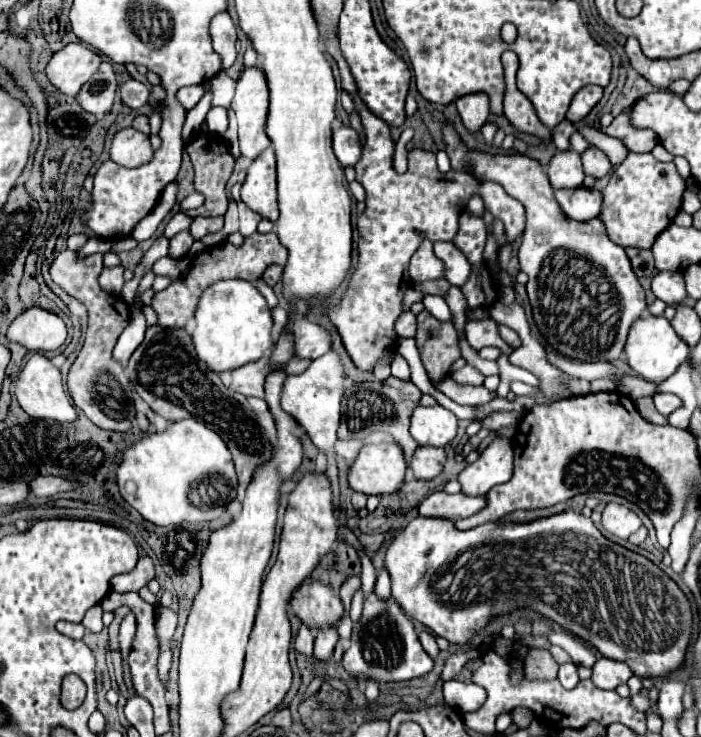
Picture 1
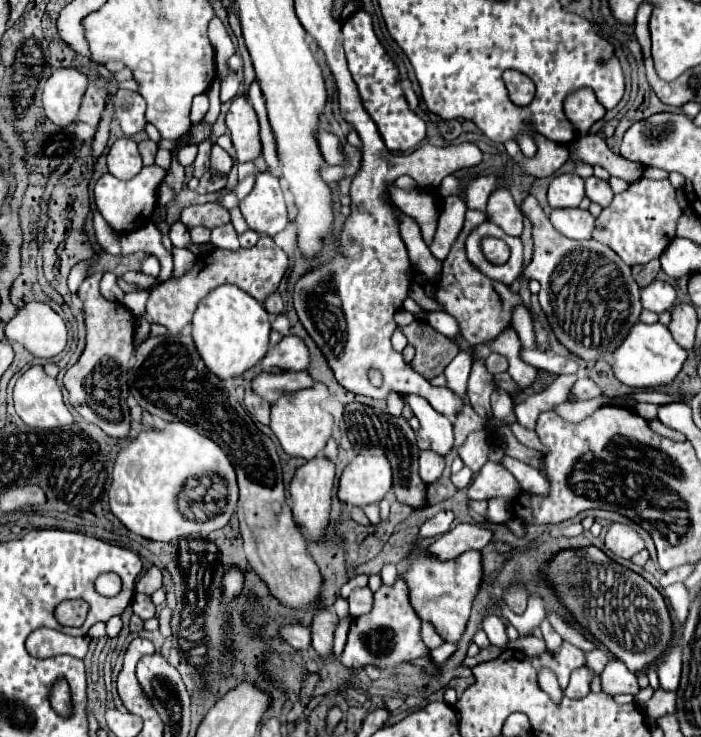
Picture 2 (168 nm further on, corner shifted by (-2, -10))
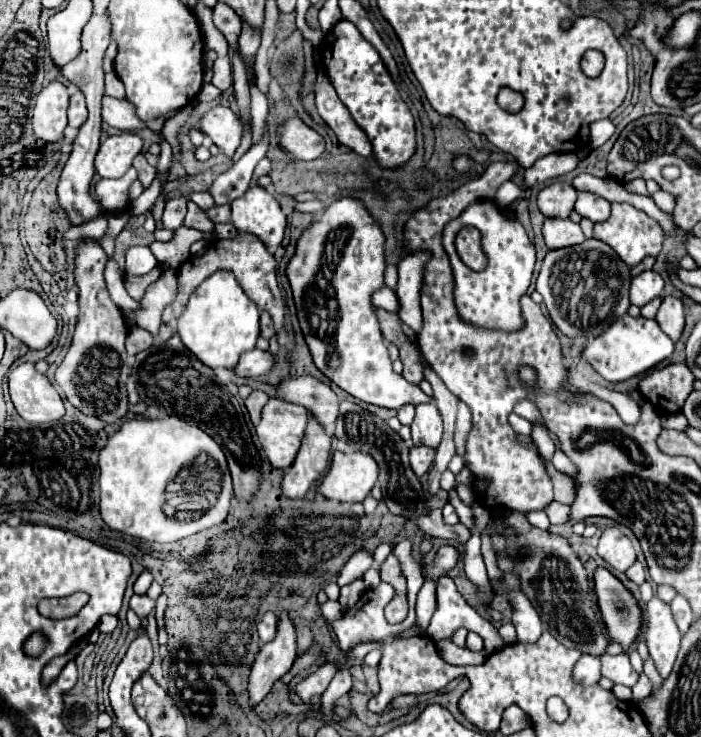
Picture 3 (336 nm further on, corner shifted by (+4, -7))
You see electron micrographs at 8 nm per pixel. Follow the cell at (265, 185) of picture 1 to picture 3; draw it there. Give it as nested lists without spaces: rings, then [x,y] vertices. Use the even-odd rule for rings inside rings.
[[[259,185],[249,187],[231,203],[231,223],[237,231],[259,237],[269,249],[281,245],[287,225],[279,203]]]

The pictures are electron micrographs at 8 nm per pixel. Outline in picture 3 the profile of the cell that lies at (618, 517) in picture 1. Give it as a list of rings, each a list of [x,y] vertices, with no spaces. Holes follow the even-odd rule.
[[[617,527],[603,529],[597,545],[597,555],[617,571],[627,571],[635,563],[633,545]]]

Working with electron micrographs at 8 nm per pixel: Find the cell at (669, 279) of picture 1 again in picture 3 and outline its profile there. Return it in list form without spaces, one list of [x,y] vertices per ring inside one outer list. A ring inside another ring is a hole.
[[[643,271],[631,281],[631,303],[637,307],[647,305],[663,293],[663,277],[655,271]]]

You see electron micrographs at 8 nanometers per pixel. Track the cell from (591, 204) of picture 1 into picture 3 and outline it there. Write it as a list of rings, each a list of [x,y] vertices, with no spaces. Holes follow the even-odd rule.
[[[545,219],[543,237],[551,251],[561,247],[571,247],[585,241],[581,227],[569,219]]]

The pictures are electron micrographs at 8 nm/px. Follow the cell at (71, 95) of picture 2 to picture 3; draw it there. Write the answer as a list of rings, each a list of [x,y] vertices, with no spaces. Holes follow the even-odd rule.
[[[51,81],[39,95],[33,111],[33,133],[45,143],[57,143],[67,127],[67,87],[59,81]]]

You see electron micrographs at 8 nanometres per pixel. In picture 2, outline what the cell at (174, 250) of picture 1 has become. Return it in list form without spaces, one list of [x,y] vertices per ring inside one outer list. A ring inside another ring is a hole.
[[[175,222],[169,230],[169,238],[173,242],[175,248],[189,248],[191,246],[191,238],[189,238],[189,230],[181,224],[181,222]]]

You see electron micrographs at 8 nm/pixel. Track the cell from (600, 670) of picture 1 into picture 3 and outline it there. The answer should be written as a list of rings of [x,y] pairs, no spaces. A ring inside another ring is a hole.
[[[621,653],[621,655],[603,655],[601,663],[603,663],[603,669],[601,669],[603,677],[611,679],[613,683],[633,687],[637,683],[637,679],[639,679],[639,673],[633,671],[627,653]]]

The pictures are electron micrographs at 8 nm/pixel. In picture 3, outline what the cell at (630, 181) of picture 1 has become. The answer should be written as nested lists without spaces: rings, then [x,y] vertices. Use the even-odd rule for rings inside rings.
[[[613,203],[611,205],[611,217],[605,223],[595,223],[593,231],[595,231],[595,237],[599,241],[607,243],[621,257],[621,261],[625,261],[629,267],[635,267],[647,255],[659,255],[661,245],[663,245],[661,225],[629,203]]]

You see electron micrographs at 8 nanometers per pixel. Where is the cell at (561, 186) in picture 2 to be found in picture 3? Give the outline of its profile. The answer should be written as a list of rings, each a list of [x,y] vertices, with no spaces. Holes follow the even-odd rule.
[[[555,181],[539,191],[537,205],[545,217],[567,219],[569,213],[573,211],[575,199],[577,199],[577,191],[569,183]]]

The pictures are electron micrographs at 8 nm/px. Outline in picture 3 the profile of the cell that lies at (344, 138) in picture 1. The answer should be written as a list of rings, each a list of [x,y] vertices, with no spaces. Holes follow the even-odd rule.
[[[289,117],[279,131],[279,145],[299,161],[319,159],[325,151],[325,141],[309,129],[299,117]]]

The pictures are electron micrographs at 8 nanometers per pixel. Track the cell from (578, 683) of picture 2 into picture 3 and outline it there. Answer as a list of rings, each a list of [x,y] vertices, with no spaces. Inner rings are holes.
[[[583,655],[577,661],[575,669],[573,669],[573,677],[575,677],[575,681],[579,681],[583,685],[599,683],[599,679],[601,679],[601,661],[599,661],[599,657]]]

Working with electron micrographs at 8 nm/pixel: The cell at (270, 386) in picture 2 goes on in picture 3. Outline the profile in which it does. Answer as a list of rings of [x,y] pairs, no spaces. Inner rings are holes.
[[[287,377],[277,387],[279,397],[299,403],[313,411],[321,425],[329,431],[335,425],[335,419],[339,415],[339,399],[333,393],[333,389],[315,377]]]

